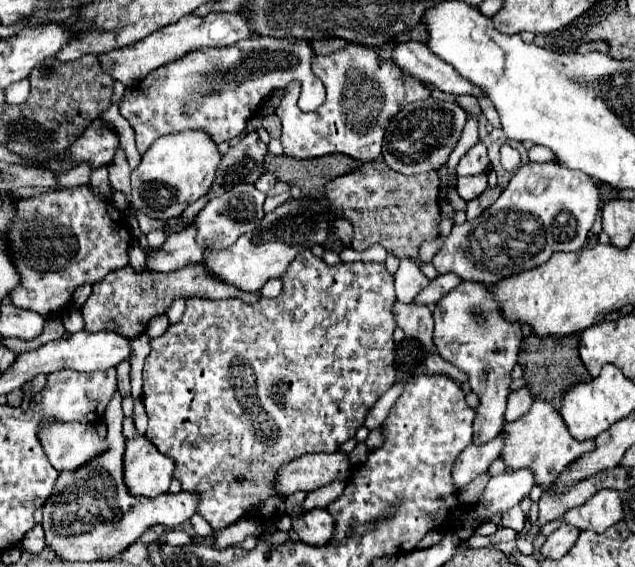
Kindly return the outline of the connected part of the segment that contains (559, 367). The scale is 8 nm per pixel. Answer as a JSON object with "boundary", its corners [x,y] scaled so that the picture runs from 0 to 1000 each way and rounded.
{"boundary":[[[836,591],[827,598],[814,640],[824,647],[824,668],[827,683],[833,686],[839,704],[855,704],[868,711],[877,725],[883,721],[883,704],[896,683],[902,683],[909,672],[928,668],[928,658],[912,633],[912,591],[896,591],[896,594],[880,594],[880,598],[852,598],[846,591]]]}

